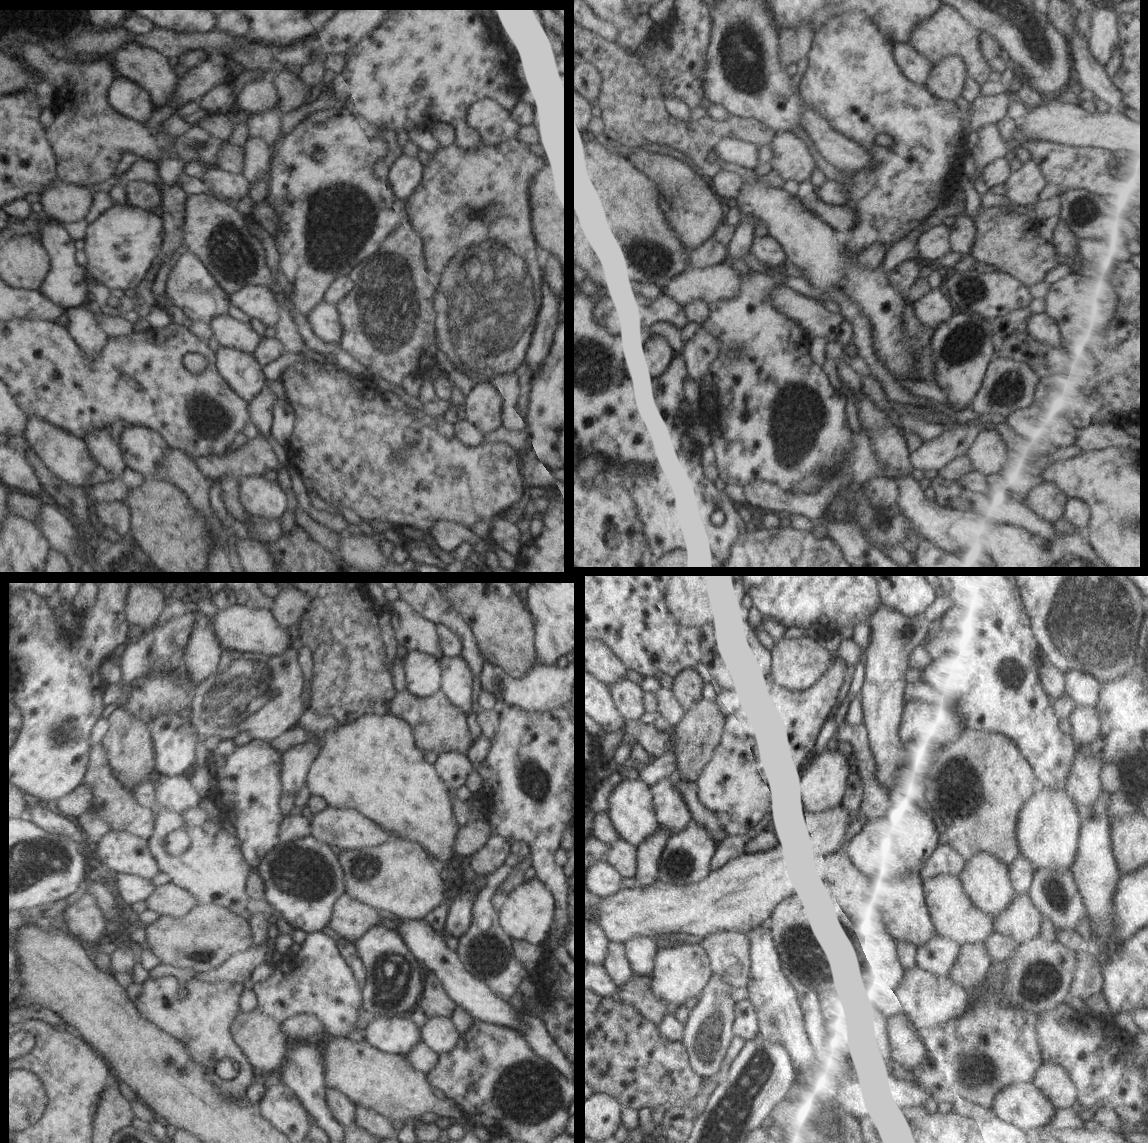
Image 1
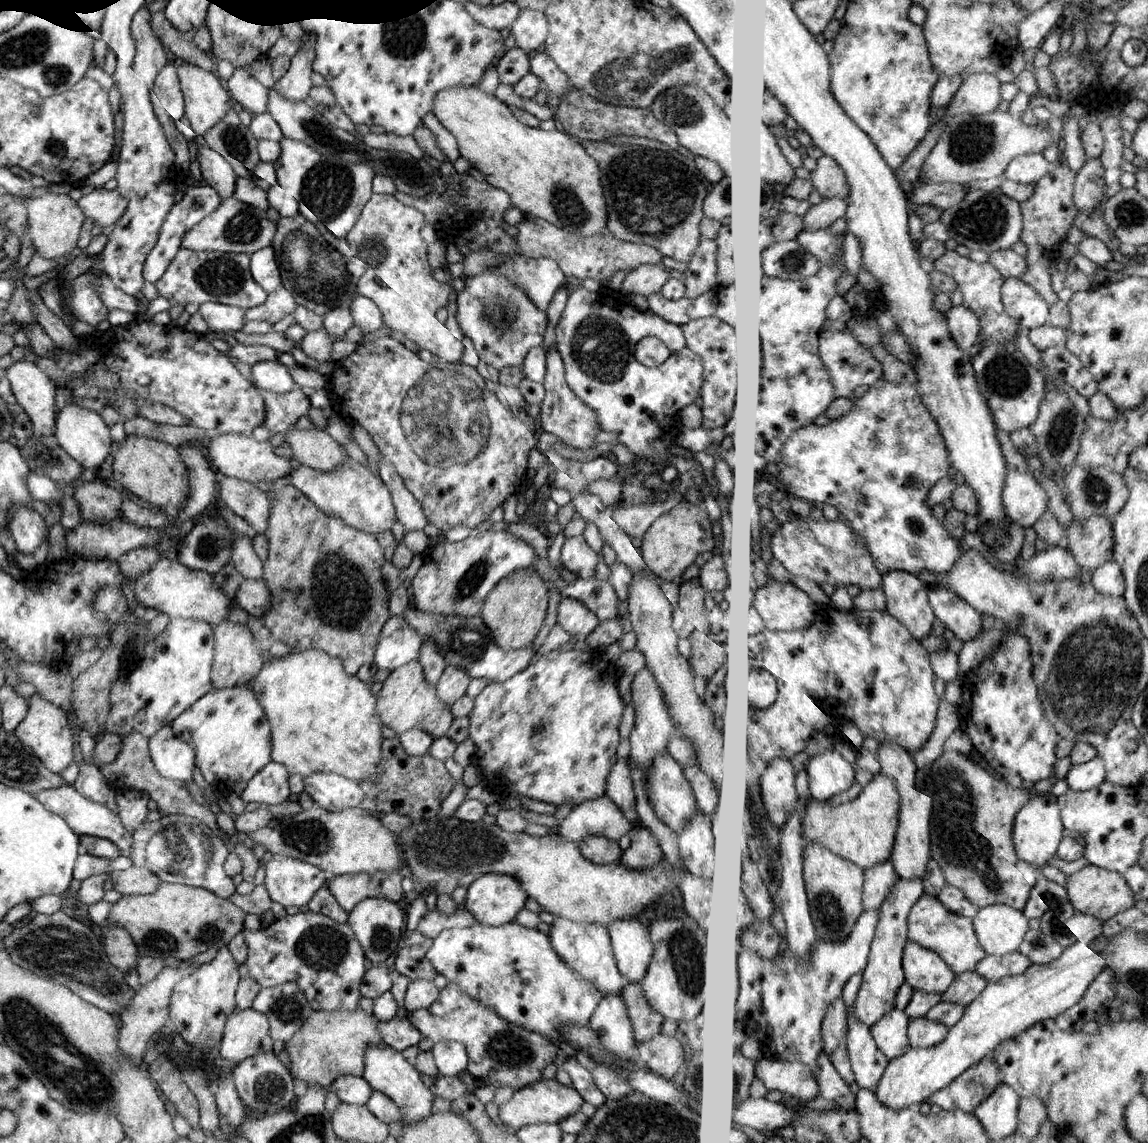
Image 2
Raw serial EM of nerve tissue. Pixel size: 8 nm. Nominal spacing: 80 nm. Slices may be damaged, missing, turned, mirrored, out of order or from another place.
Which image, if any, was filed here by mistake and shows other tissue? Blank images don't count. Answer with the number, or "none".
none

